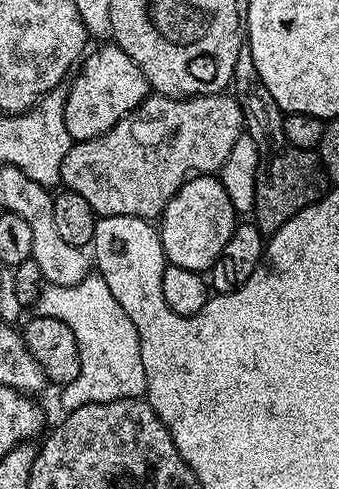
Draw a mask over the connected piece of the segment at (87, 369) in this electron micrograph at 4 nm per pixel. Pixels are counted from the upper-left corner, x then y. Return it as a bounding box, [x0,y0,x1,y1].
[36,275,146,410]

